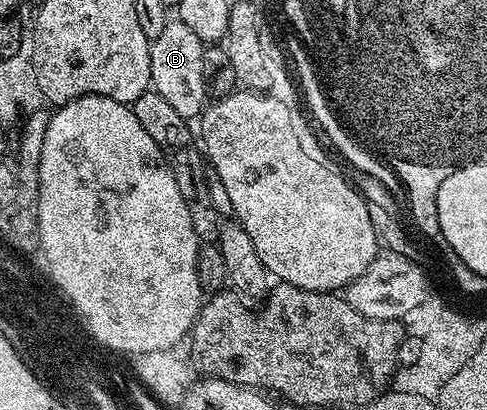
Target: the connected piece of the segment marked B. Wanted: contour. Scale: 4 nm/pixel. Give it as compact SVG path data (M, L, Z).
M171 19L164 26L160 38L150 41L150 82L153 91L165 98L176 110L176 114L183 116L190 122L201 117L207 107L208 89L204 78L204 58L202 49L204 45L196 34L184 22L178 19Z

